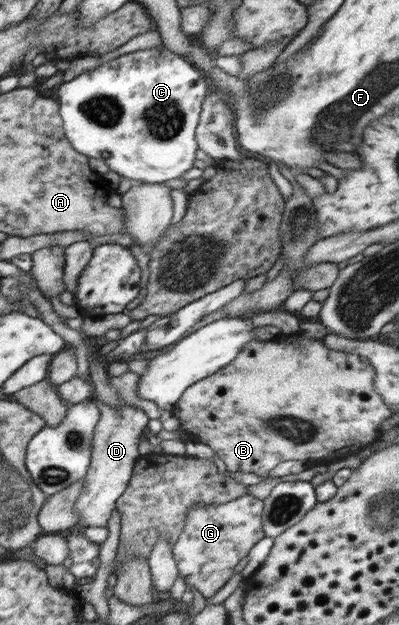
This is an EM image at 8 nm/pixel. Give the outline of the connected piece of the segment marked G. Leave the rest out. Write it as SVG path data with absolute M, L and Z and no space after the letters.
M249 494L219 505L197 503L193 509L189 509L187 527L174 544L174 557L180 576L189 587L187 591L199 593L206 600L225 585L239 559L243 559L247 551L265 537L261 527L261 511L262 500Z

